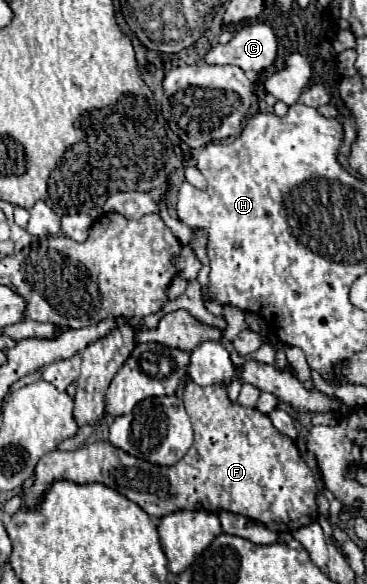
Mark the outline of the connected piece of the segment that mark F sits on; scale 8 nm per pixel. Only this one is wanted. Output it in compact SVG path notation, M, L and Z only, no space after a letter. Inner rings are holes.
M187 381L183 389L183 403L193 424L195 441L175 467L159 469L147 461L127 455L107 441L83 445L73 453L51 451L35 465L35 481L31 489L23 493L23 509L39 509L47 489L55 481L65 479L77 485L103 483L137 503L153 519L161 519L163 515L179 509L207 509L209 513L223 509L263 523L275 533L291 533L319 517L313 471L301 459L297 445L289 437L283 437L271 425L267 415L257 409L231 403L227 389L221 385L199 387L193 381Z

